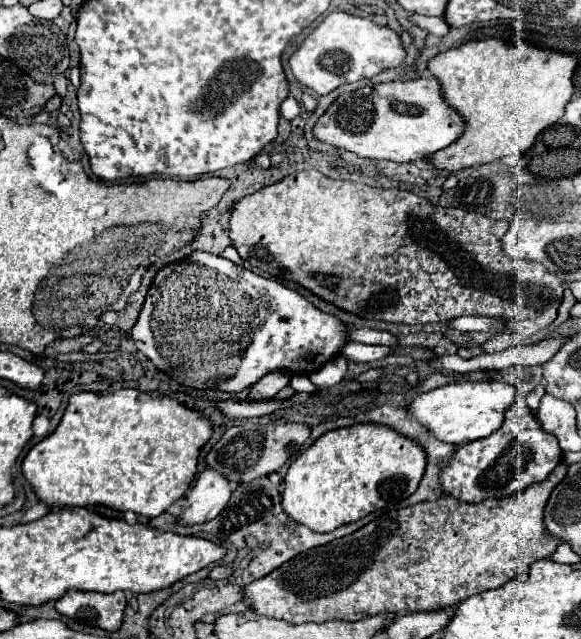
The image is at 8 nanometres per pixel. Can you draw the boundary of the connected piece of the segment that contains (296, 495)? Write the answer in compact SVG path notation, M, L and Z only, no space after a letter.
M355 423L351 427L335 429L321 435L291 463L283 483L285 485L285 491L281 495L283 507L291 519L307 525L317 533L327 533L337 529L339 525L359 521L361 517L369 515L375 509L399 505L401 501L405 501L419 487L425 467L427 467L425 451L421 451L421 445L415 439L401 435L389 425Z

